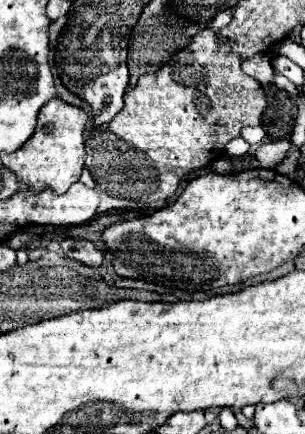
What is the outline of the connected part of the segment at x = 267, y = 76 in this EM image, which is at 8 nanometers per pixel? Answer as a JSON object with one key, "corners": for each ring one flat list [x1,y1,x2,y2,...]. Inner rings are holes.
{"corners":[[258,53,254,55,252,59,244,61,242,63,242,71,250,77,254,77,258,83,266,85,266,83,272,83,274,79,274,69,272,69,272,63,270,63,270,57,266,57,264,53]]}

